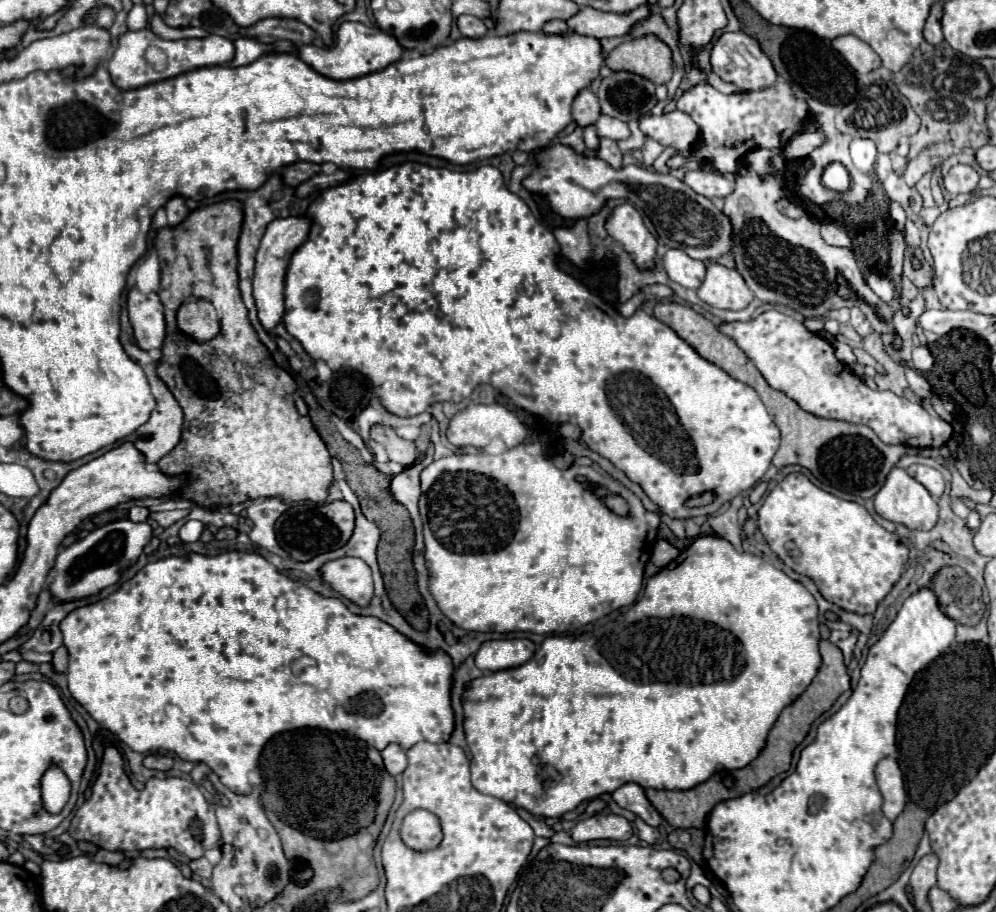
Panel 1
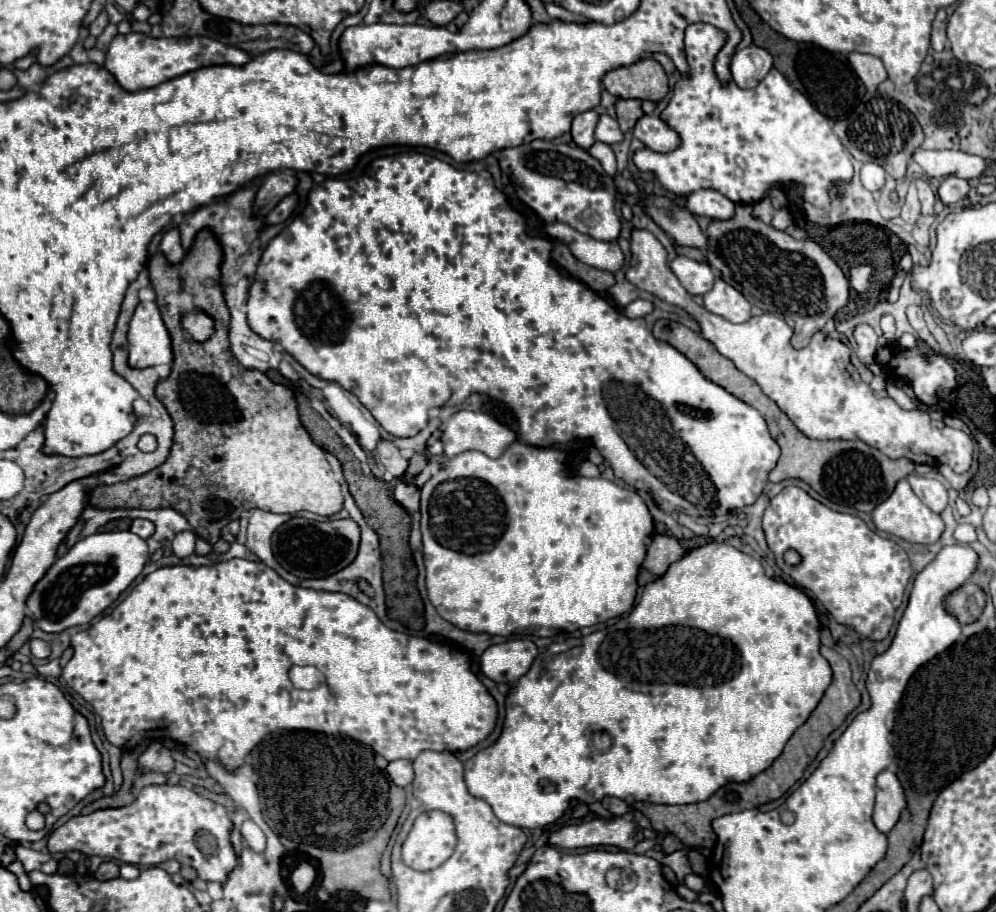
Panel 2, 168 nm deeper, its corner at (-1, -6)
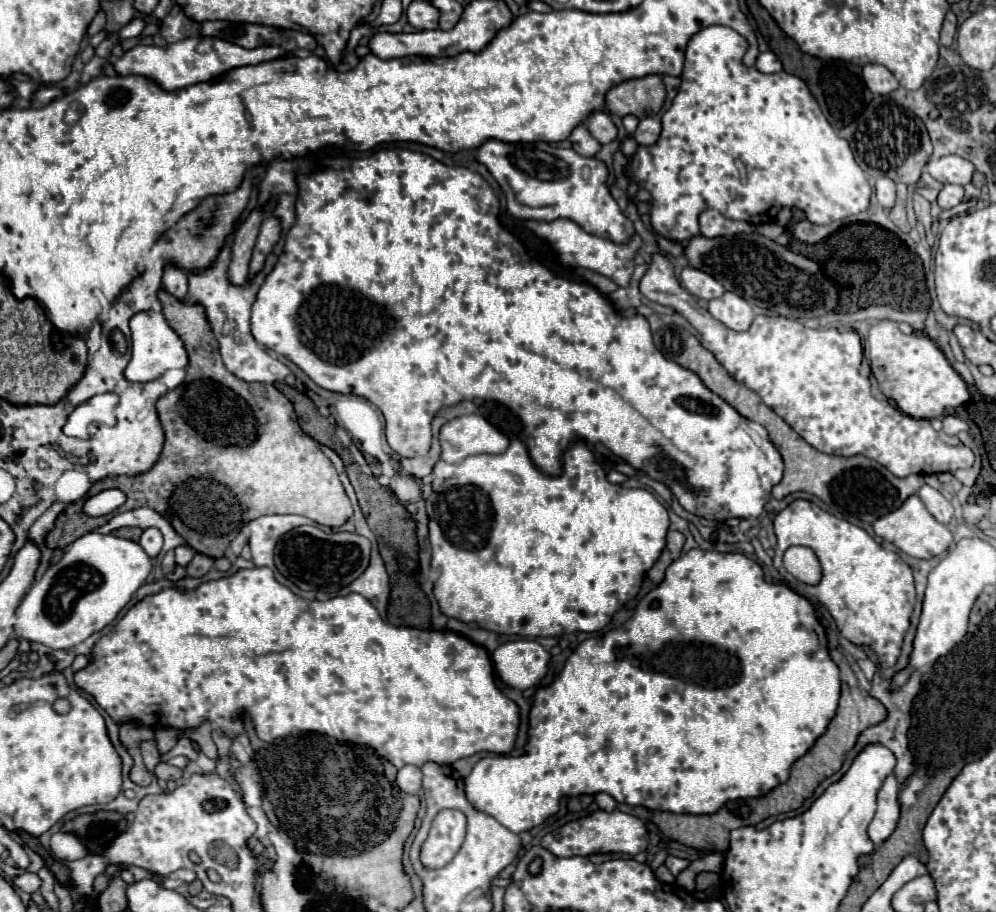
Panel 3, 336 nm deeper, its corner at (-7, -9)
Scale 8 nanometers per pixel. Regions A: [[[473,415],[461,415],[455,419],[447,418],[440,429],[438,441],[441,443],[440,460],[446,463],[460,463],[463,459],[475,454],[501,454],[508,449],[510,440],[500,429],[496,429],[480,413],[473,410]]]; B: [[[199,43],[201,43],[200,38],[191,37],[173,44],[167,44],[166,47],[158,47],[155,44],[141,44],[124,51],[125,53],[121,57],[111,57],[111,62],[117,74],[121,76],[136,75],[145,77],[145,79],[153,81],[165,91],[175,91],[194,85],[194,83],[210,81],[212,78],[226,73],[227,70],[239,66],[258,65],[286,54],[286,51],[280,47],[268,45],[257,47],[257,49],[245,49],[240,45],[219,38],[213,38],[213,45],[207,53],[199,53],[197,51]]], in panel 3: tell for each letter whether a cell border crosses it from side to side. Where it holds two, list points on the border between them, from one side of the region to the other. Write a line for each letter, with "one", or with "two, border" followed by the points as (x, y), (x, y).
A: one
B: one

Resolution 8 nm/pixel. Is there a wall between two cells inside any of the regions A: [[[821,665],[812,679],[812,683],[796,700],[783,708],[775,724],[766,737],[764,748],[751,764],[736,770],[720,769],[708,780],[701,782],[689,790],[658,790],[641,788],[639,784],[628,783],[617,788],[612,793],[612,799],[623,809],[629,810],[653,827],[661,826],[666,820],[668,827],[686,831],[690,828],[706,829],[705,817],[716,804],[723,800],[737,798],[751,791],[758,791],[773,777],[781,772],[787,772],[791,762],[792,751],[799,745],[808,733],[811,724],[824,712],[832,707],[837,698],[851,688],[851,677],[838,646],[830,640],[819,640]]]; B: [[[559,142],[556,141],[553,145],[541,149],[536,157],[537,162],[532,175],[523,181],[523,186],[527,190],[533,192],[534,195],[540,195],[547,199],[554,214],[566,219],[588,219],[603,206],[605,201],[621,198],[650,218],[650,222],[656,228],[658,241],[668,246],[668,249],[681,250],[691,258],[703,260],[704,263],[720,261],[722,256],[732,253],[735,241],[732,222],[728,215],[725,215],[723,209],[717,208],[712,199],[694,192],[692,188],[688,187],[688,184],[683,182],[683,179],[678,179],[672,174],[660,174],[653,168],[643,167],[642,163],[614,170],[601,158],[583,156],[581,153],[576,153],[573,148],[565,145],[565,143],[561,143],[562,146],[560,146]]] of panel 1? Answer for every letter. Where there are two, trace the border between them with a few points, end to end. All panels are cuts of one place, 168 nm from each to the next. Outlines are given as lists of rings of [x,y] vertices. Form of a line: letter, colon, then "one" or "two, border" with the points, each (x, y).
A: two, border (645, 789), (644, 793), (647, 800), (663, 819)
B: one

